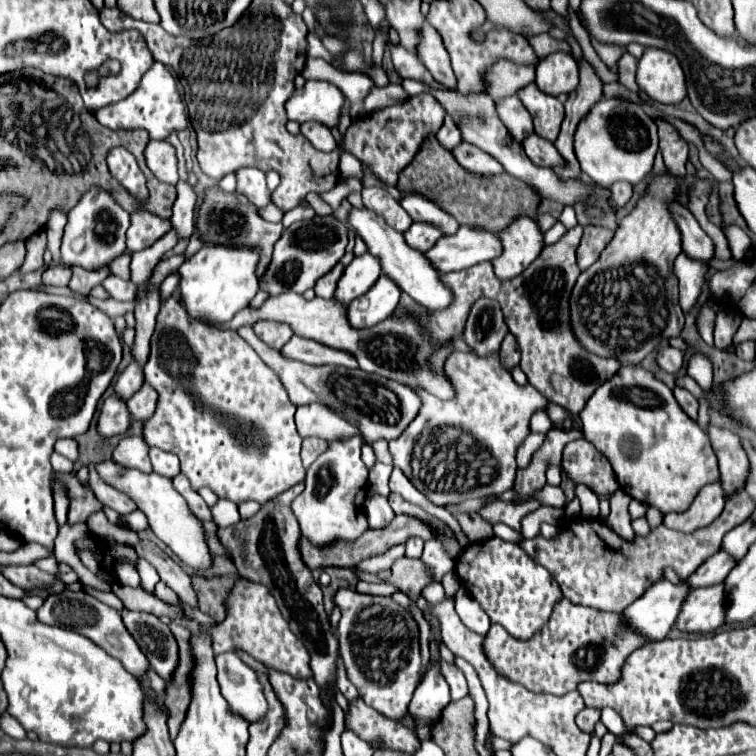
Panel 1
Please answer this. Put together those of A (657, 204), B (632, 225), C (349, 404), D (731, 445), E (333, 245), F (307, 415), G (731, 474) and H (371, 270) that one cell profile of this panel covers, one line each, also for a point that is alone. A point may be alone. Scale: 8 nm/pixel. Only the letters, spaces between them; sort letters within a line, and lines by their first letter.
A B
C
D G
E
F
H

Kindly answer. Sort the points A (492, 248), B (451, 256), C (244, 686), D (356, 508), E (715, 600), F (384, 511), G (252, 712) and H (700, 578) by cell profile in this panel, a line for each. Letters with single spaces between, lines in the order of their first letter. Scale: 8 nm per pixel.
A B
C G
D
E
F
H

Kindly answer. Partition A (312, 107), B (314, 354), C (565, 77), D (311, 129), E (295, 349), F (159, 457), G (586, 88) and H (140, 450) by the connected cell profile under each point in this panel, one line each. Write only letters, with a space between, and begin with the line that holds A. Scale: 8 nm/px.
A
B E
C
D
F
G
H

